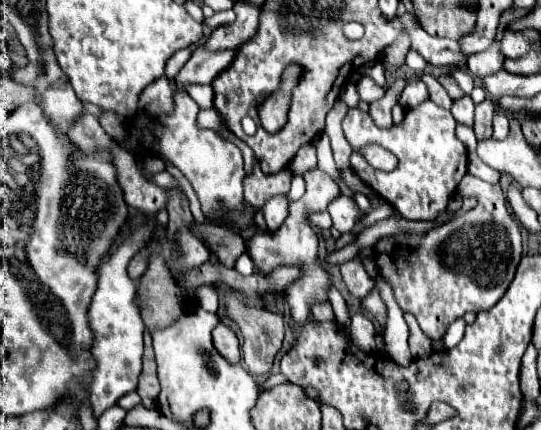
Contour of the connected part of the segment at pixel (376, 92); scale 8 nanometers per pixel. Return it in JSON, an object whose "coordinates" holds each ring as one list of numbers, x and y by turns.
{"coordinates":[[365,76,365,78,361,78,361,80,357,82,357,90,359,90,361,100,365,100,365,102,369,102,369,104,371,104,373,100,379,100,379,98,385,96,385,88,379,86,379,84,375,84,375,80,369,78,369,76]]}

